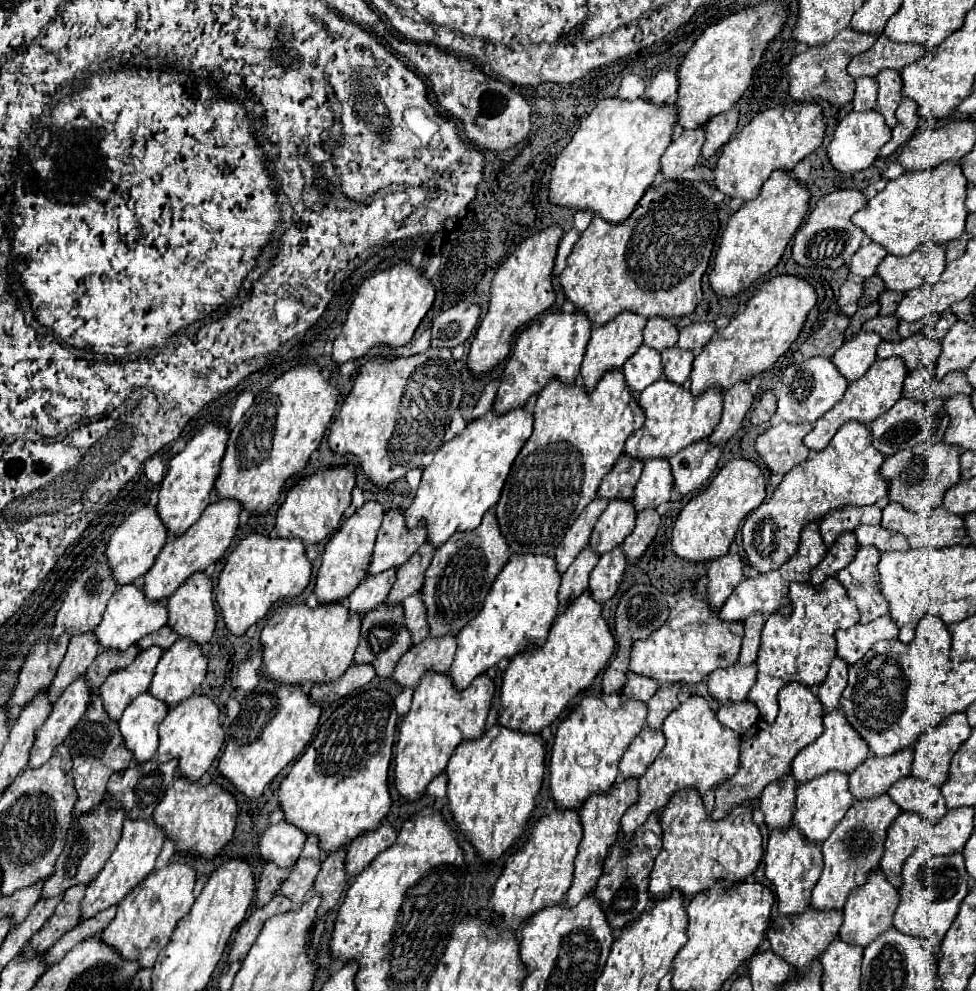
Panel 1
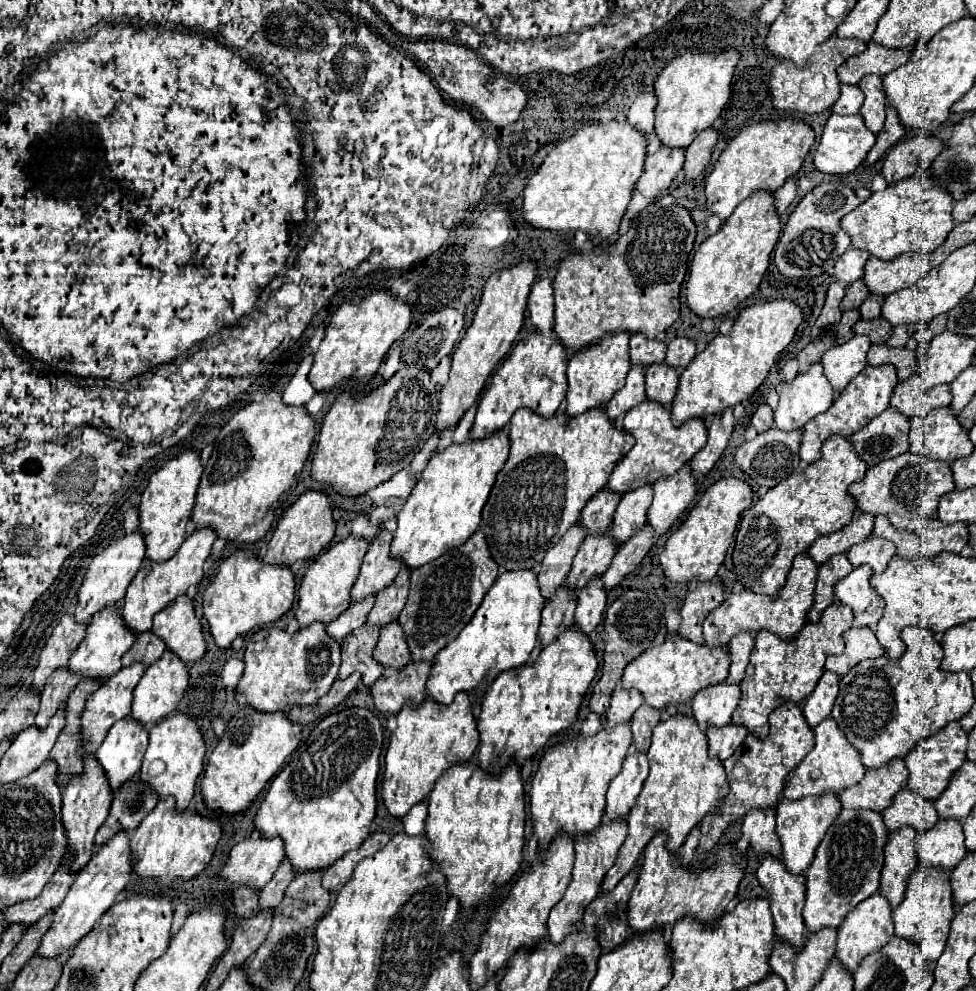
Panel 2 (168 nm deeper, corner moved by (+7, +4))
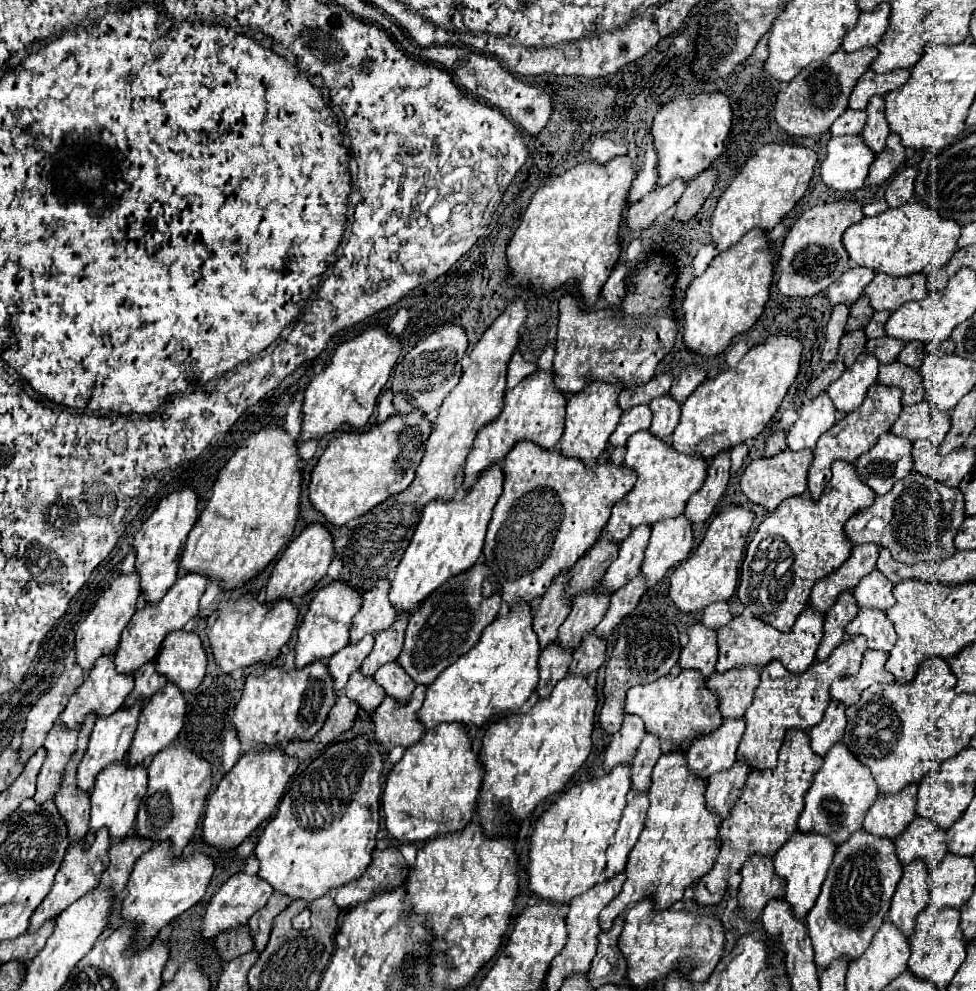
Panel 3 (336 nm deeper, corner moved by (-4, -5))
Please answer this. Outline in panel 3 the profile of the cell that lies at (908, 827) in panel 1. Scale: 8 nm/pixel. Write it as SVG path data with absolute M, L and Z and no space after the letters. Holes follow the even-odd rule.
M911 864L911 868L903 870L903 878L895 890L889 908L889 920L909 936L915 926L915 916L929 902L929 890L925 886L927 868L923 864Z

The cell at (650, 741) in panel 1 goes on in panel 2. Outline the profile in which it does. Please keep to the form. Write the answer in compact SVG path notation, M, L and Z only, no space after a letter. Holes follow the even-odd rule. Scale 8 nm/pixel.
M632 751L620 769L620 773L612 779L608 795L606 795L606 821L624 819L630 809L636 805L636 797L642 791L642 785L648 777L648 759L646 753Z

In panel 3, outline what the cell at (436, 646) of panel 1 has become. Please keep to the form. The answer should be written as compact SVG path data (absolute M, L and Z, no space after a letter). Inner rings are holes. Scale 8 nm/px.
M419 684L407 704L395 704L395 700L387 696L373 712L375 740L381 742L385 748L391 748L391 744L401 744L405 748L415 744L425 732L423 724L419 724L417 718L417 712L425 700L425 692L427 686Z

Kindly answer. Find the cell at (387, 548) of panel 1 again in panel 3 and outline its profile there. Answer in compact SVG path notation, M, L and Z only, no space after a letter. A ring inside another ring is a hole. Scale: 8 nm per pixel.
M381 578L371 590L363 594L361 610L353 618L351 642L357 642L365 634L375 634L393 624L397 612L389 604L389 588L389 578Z

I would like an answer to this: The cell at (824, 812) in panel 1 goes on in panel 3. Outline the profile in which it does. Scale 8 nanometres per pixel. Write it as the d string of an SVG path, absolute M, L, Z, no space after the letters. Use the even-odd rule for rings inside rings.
M795 830L793 836L787 840L787 844L783 844L783 848L779 848L779 852L775 854L775 872L787 880L785 900L793 906L795 916L799 916L801 920L805 918L805 914L811 910L811 906L819 896L833 854L835 846L831 844L831 840L827 840L827 836L803 836L803 832L799 830Z

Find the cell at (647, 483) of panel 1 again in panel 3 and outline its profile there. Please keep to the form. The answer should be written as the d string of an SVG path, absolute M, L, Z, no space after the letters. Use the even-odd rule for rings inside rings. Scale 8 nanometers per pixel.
M643 524L643 528L635 528L635 532L631 532L631 536L627 536L627 540L623 540L617 560L607 568L607 572L603 576L603 586L607 590L615 592L617 588L627 584L633 576L637 576L641 572L641 562L643 562L649 534L651 534L651 528L647 528L647 524Z

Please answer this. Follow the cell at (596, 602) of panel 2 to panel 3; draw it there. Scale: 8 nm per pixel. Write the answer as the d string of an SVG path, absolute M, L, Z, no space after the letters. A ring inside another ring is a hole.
M589 632L583 636L583 644L573 652L571 660L571 672L589 676L593 670L597 670L605 660L605 638L597 636L595 632Z

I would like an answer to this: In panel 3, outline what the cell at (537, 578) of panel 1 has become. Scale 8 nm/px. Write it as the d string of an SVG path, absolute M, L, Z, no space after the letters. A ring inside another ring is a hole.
M515 604L507 614L499 614L497 620L487 626L479 642L455 664L443 670L443 676L427 688L419 720L425 728L441 722L463 722L465 726L481 726L489 718L503 712L517 712L539 682L539 638L533 630L533 608L527 604Z

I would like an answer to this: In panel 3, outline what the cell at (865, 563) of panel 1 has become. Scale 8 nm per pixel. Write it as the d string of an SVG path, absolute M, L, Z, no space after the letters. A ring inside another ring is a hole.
M861 608L845 630L849 636L863 634L867 638L867 648L883 652L889 652L897 640L893 624L887 620L885 612L879 612L877 608Z

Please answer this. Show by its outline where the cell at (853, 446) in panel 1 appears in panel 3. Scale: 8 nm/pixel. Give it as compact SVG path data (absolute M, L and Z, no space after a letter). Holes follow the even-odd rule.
M837 460L831 470L833 478L819 500L801 496L783 500L759 524L745 552L737 596L753 616L781 632L791 630L795 618L805 610L815 580L835 572L849 558L851 544L843 536L845 522L875 500L875 492L859 480L851 462Z

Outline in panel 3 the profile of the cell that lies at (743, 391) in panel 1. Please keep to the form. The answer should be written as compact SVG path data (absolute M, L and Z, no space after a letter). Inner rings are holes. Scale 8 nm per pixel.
M721 452L715 460L711 460L705 484L701 486L699 492L695 492L695 496L691 496L685 508L685 514L691 520L691 524L705 522L713 514L729 482L729 470L731 470L731 452Z

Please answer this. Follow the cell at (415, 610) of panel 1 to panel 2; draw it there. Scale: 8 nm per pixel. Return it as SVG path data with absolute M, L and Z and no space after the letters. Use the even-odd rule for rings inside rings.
M398 621L390 623L380 631L376 649L374 649L374 659L382 667L394 667L400 671L404 665L408 665L412 659L408 655L408 645L404 643L404 633L400 631Z

